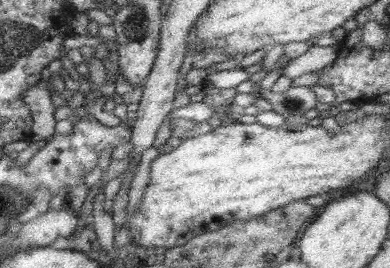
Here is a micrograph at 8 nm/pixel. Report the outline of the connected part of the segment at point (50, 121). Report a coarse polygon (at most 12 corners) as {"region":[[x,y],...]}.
{"region":[[41,80],[21,94],[33,120],[30,142],[54,134],[56,106]]}

